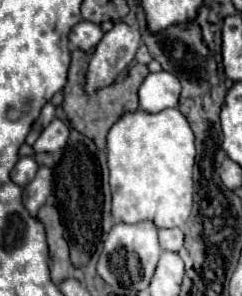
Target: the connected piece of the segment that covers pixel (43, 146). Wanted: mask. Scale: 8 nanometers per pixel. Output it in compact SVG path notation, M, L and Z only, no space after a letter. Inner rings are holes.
M53 119L43 133L39 135L39 139L33 143L33 153L55 153L59 149L63 149L63 145L69 139L69 129L63 121Z

